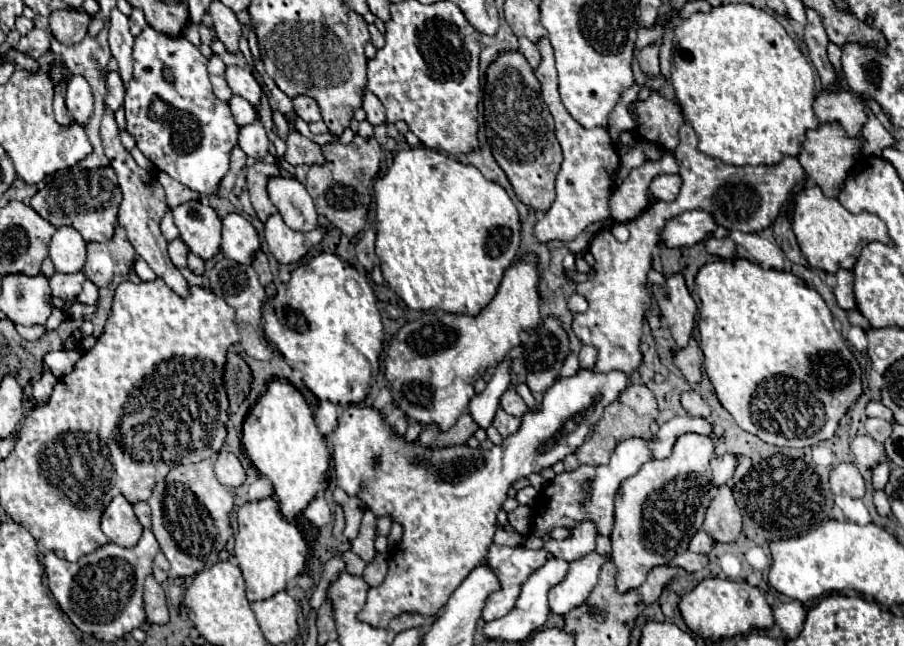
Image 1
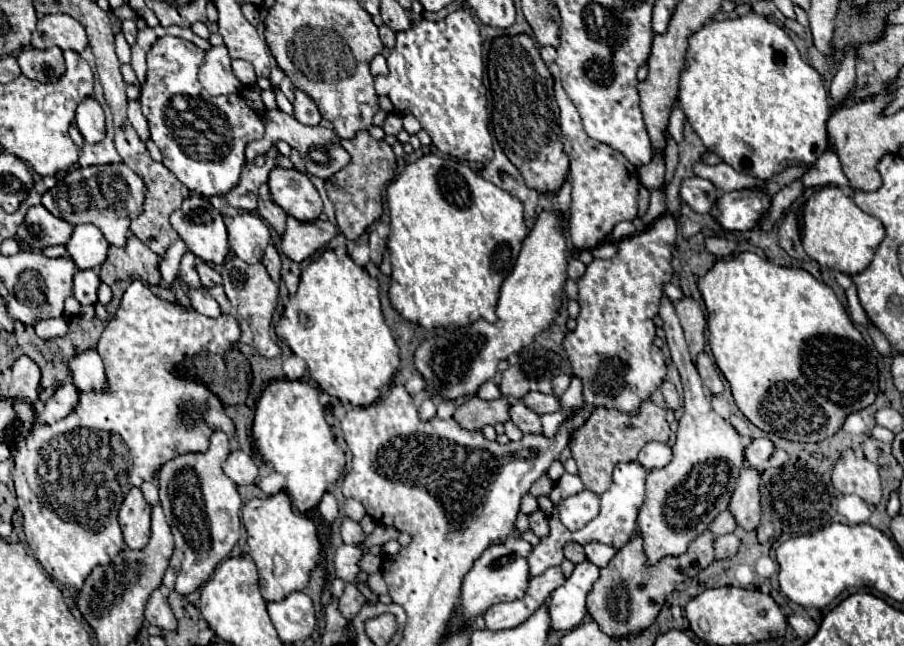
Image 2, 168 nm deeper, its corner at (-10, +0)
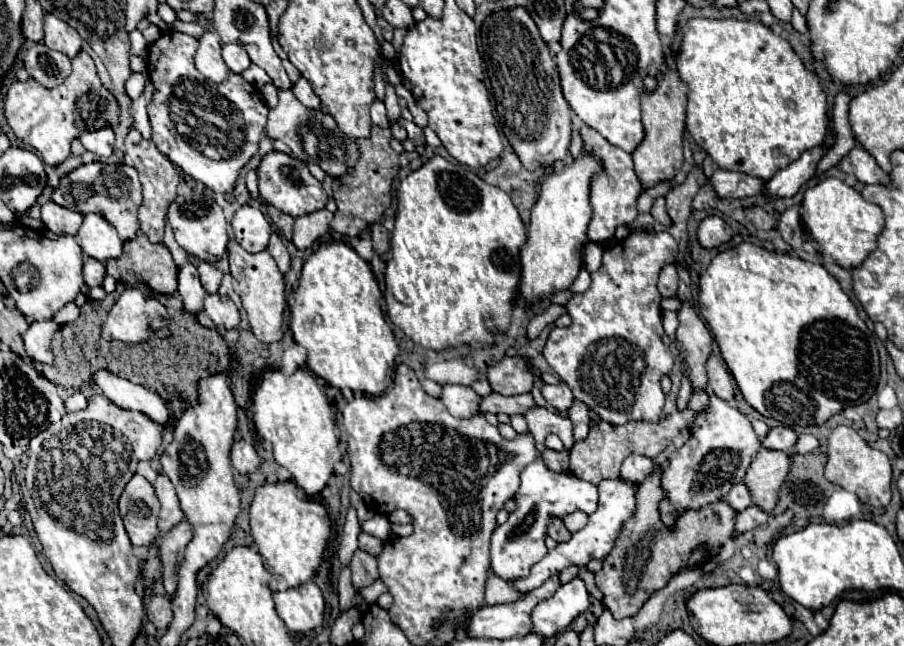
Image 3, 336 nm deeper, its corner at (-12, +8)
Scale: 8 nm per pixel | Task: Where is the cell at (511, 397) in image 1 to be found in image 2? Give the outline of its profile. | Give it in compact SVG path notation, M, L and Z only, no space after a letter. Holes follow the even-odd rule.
M535 391L527 393L523 397L523 403L529 409L533 409L535 413L539 413L539 415L543 415L543 413L555 413L555 411L561 409L561 403L559 403L559 399L555 395L543 395L543 393L535 393Z

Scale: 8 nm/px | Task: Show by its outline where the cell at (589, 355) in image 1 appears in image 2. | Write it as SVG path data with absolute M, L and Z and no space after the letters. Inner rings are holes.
M573 377L571 379L571 385L569 385L569 389L563 393L563 397L561 397L561 403L563 403L563 411L565 411L565 415L573 415L579 407L583 407L585 403L583 403L583 393L581 393L581 379L577 379L577 377Z

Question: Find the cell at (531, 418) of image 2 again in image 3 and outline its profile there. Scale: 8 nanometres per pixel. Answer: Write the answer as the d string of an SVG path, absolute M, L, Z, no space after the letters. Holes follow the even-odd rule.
M531 407L527 413L525 413L525 419L527 419L527 425L529 425L529 433L537 439L537 449L539 451L545 451L545 437L549 433L555 433L563 439L563 445L565 445L565 451L571 451L573 445L575 445L575 439L573 439L573 425L569 419L565 417L559 417L551 411L547 411L545 407Z

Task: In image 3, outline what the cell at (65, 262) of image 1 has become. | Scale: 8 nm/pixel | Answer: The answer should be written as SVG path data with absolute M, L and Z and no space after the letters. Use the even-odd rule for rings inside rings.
M87 213L83 217L83 225L77 233L77 243L81 245L85 255L97 261L107 261L121 255L123 247L123 243L119 245L119 235L115 227L97 213Z

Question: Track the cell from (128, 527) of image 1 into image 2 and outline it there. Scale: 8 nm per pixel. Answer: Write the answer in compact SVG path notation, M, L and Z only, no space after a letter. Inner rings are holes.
M133 487L119 509L119 525L129 549L143 549L151 537L151 505Z

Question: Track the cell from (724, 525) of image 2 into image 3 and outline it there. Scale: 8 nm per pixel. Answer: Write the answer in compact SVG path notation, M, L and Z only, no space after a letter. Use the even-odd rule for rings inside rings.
M737 483L737 485L731 487L729 495L725 497L725 503L731 505L739 513L739 511L743 511L743 509L747 509L751 505L751 495L749 495L749 491L747 491L747 487L743 483Z

